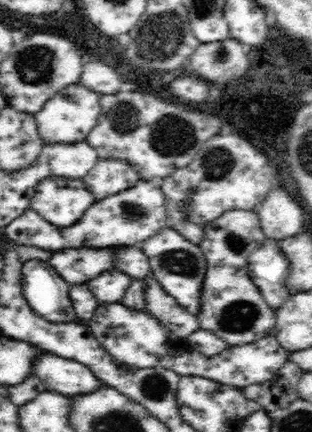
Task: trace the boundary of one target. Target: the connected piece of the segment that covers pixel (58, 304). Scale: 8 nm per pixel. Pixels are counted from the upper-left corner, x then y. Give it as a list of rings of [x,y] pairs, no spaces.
[[[28,261],[22,266],[22,289],[27,304],[36,314],[48,322],[75,322],[72,302],[68,297],[68,285],[48,265],[48,261]]]

